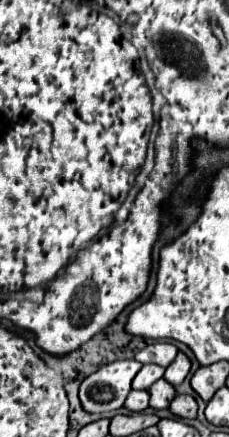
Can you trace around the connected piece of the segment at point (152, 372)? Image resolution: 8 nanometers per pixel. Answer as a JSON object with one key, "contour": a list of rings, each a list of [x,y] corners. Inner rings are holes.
{"contour":[[[156,363],[144,365],[144,367],[138,371],[136,379],[132,381],[132,387],[134,387],[134,389],[150,389],[158,379],[164,377],[164,371],[166,371],[166,369],[160,367],[160,365],[156,365]]]}

